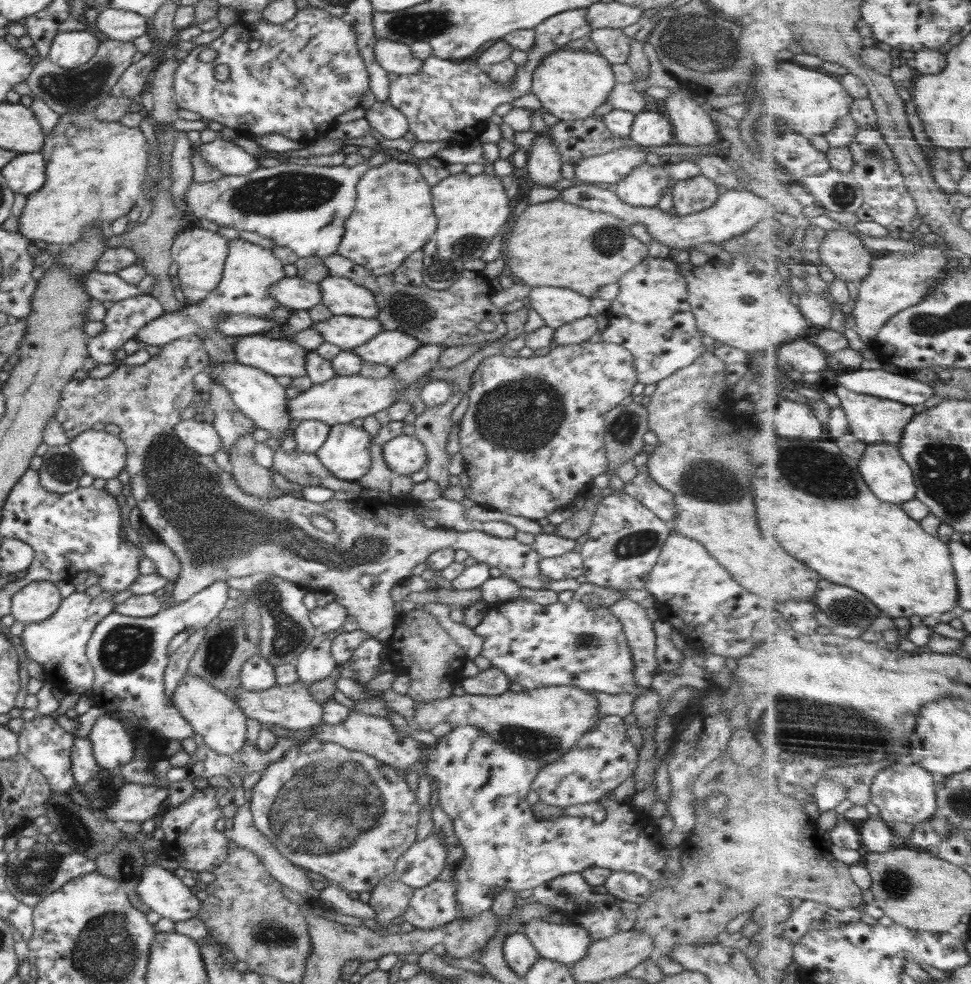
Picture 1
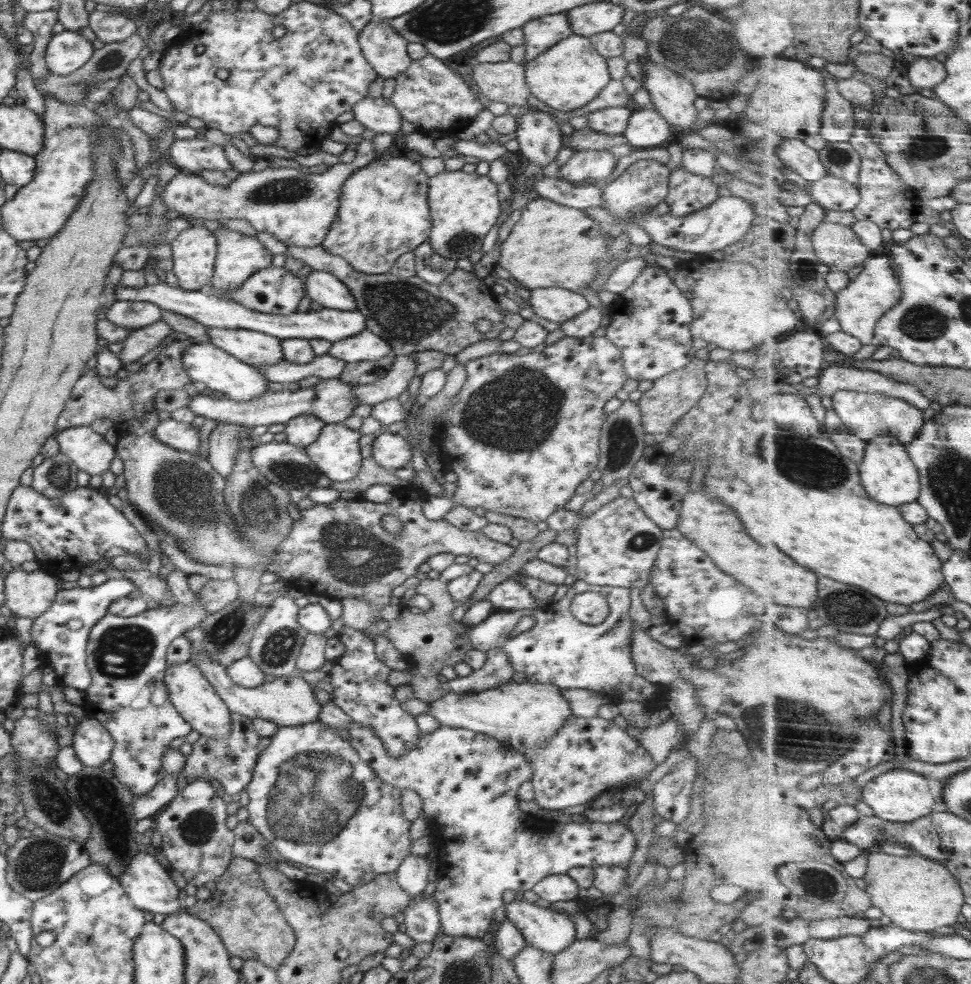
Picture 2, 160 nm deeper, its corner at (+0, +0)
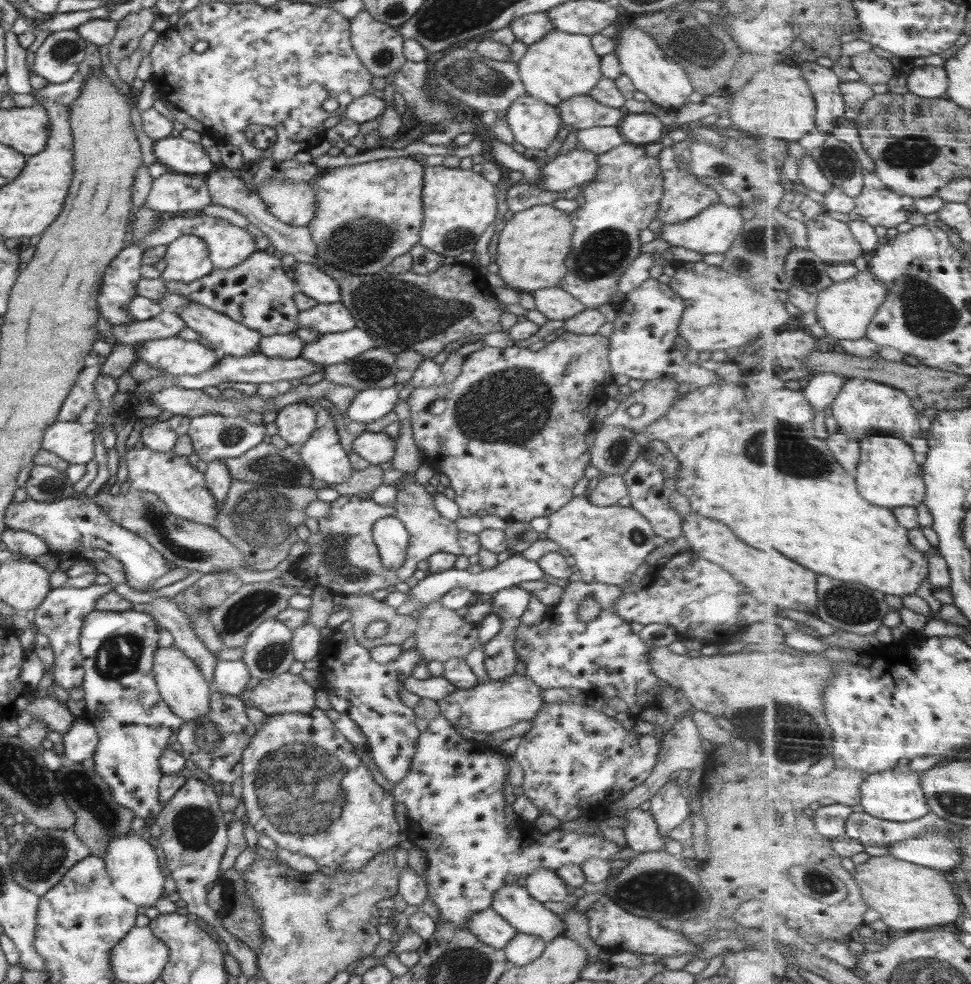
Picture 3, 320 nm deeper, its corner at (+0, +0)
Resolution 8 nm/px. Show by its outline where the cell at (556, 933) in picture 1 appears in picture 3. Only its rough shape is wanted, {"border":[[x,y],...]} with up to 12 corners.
{"border":[[505,883],[492,910],[545,944],[566,924],[521,885]]}

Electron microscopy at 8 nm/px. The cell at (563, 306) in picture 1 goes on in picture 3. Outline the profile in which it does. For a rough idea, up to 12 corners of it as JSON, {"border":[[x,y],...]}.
{"border":[[559,286],[531,294],[546,319],[565,321],[587,309]]}

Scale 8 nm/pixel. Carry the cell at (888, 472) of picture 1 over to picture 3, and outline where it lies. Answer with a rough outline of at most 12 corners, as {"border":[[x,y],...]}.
{"border":[[896,435],[862,444],[859,490],[890,509],[925,502],[917,451]]}

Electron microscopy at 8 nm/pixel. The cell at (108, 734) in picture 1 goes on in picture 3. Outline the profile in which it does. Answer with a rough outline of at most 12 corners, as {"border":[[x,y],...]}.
{"border":[[78,717],[63,734],[64,757],[92,758],[94,725]]}

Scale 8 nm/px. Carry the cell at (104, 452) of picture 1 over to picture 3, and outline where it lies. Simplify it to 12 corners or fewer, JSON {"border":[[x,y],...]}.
{"border":[[57,420],[42,449],[70,465],[94,459],[93,427]]}

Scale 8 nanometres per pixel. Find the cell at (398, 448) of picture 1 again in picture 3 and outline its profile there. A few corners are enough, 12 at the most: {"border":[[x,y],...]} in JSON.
{"border":[[364,431],[352,450],[368,464],[390,462],[396,440]]}

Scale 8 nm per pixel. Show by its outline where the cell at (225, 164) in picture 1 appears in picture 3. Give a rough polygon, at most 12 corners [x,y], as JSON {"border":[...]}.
{"border":[[168,136],[154,141],[158,163],[204,177],[216,166],[200,143]]}

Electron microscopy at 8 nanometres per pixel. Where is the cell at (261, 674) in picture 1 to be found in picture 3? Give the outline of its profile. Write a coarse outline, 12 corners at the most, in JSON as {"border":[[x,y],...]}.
{"border":[[242,660],[218,661],[212,691],[237,696],[250,679]]}

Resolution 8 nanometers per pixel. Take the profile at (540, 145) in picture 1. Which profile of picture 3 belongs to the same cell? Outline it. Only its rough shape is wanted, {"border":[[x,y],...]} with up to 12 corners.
{"border":[[528,93],[506,117],[515,140],[548,148],[562,123],[555,107]]}

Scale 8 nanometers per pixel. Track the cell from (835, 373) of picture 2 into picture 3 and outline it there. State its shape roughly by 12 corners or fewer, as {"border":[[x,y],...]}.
{"border":[[819,373],[801,385],[817,412],[834,404],[853,377]]}

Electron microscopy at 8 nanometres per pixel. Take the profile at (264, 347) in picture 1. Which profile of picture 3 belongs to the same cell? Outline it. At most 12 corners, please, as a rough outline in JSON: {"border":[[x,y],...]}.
{"border":[[194,302],[177,315],[222,355],[261,353],[263,335]]}

